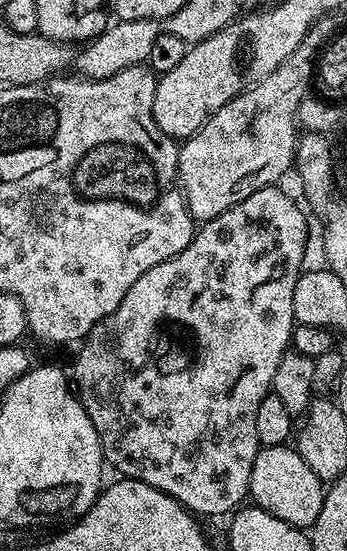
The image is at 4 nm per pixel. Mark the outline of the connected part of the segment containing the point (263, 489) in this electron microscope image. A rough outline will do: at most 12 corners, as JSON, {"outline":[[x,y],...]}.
{"outline":[[292,446],[261,447],[252,502],[312,528],[326,484]]}

